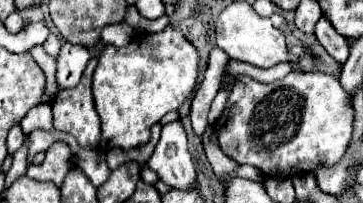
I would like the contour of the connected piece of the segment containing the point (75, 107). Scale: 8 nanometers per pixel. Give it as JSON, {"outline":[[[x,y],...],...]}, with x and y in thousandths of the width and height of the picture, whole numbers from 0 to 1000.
{"outline":[[[253,281],[226,399],[204,438],[171,438],[143,517],[149,635],[204,665],[226,724],[275,714],[275,576],[253,488],[253,360],[264,320],[270,291]]]}

